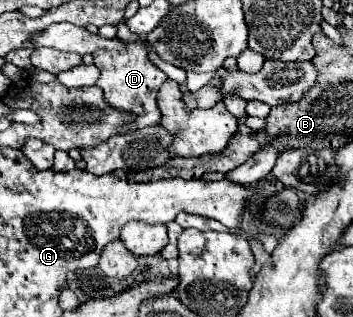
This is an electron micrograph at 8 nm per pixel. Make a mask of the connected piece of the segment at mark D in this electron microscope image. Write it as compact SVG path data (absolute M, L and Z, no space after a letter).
M142 41L142 43L126 43L126 51L120 51L120 53L102 53L102 51L94 53L94 65L100 69L100 79L96 81L96 85L102 87L106 101L114 109L136 113L136 121L128 127L122 127L118 133L128 133L128 131L136 131L136 129L160 123L156 95L168 77L162 69L158 69L148 59L150 49L152 49L150 43Z

